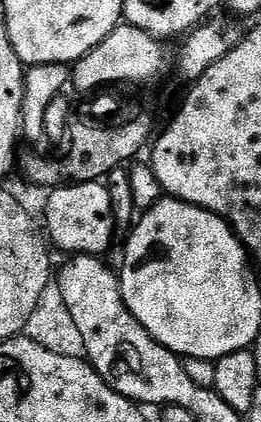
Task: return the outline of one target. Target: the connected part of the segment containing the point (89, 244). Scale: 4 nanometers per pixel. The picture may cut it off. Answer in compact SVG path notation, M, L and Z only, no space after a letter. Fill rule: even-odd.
M95 180L68 182L63 186L53 187L49 192L52 193L44 204L44 224L48 227L46 236L51 247L68 252L64 254L103 257L104 251L112 244L112 232L114 233L114 217L107 183Z

